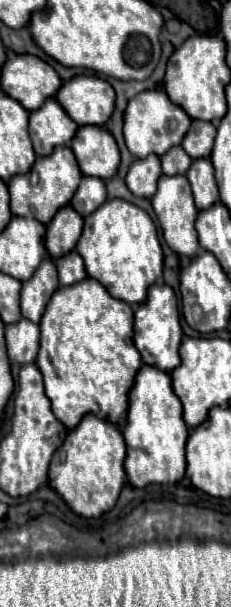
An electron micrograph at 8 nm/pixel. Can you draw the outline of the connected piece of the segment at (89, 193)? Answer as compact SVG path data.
M85 176L81 180L81 186L77 190L77 194L73 196L71 206L85 218L89 216L93 210L97 210L97 206L101 206L107 200L107 192L105 192L105 184L101 178L91 178Z

